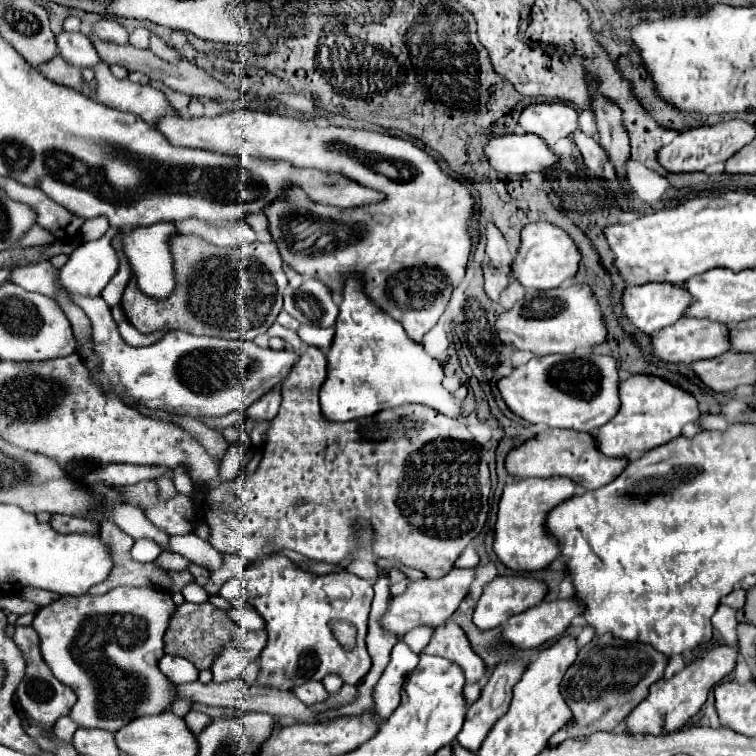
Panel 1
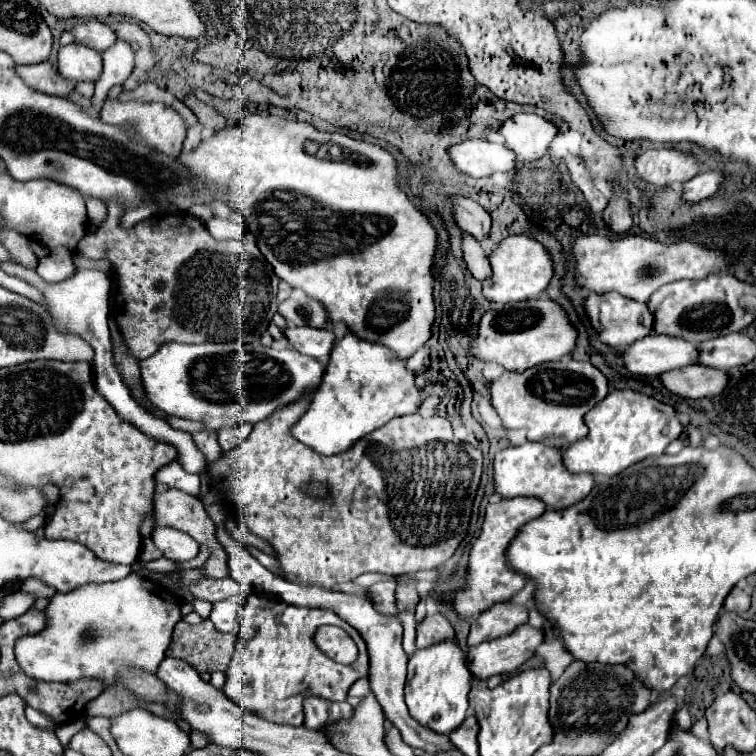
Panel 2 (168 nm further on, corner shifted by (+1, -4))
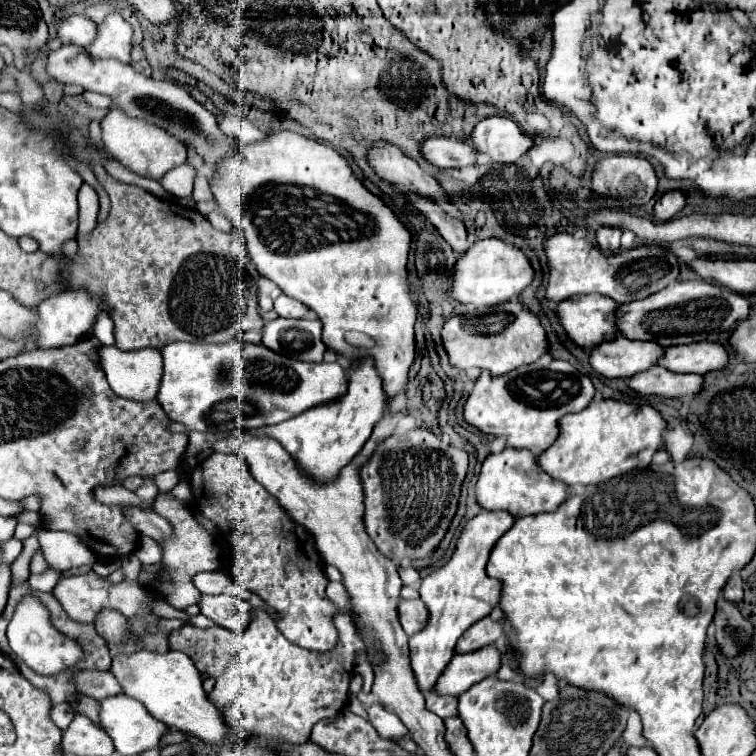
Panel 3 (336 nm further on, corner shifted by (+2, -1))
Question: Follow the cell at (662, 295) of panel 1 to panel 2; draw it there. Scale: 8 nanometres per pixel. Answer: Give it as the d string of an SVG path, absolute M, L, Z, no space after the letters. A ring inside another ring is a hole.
M617 292L585 294L583 310L585 310L593 330L599 334L599 340L611 348L627 348L627 344L633 344L635 340L639 340L651 332L651 312L647 312L647 304L627 300L625 296L619 296Z

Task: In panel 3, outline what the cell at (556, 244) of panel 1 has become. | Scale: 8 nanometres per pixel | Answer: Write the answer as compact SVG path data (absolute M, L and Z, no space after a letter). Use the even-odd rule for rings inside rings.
M484 239L474 243L470 251L458 259L454 269L454 283L448 291L458 301L472 303L476 307L490 307L518 297L534 281L534 267L524 251L502 239Z

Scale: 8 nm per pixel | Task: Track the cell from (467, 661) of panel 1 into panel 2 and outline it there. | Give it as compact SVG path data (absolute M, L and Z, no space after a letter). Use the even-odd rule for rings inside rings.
M433 614L433 616L425 616L419 624L417 624L417 648L427 648L431 644L437 644L439 640L447 640L447 636L455 636L453 626L449 624L449 620L443 614Z

